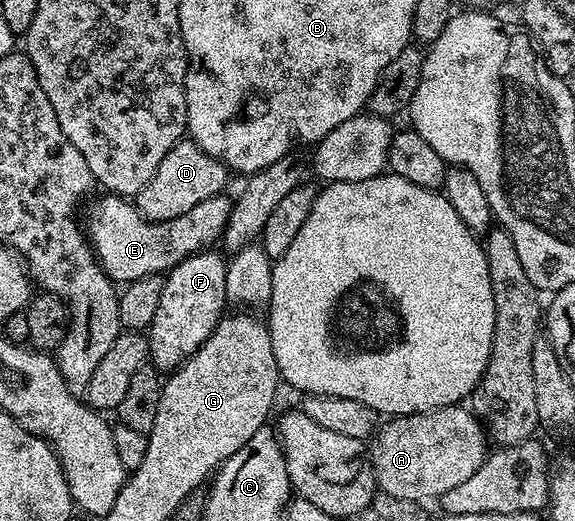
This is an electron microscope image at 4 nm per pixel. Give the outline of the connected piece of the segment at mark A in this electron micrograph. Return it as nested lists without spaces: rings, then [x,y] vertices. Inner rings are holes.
[[[460,404],[410,413],[409,416],[386,421],[374,434],[369,456],[376,486],[380,492],[394,498],[420,503],[442,498],[446,491],[465,483],[481,467],[489,452],[484,424],[470,408]]]

